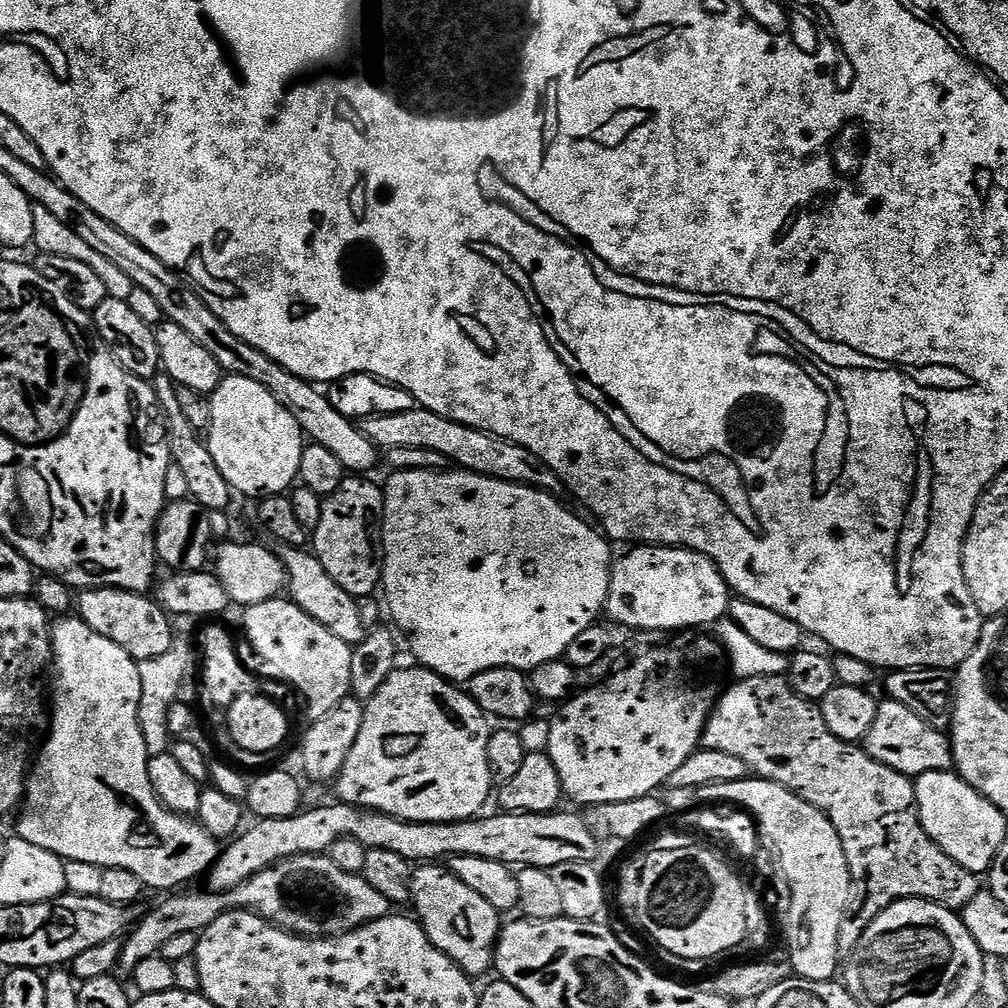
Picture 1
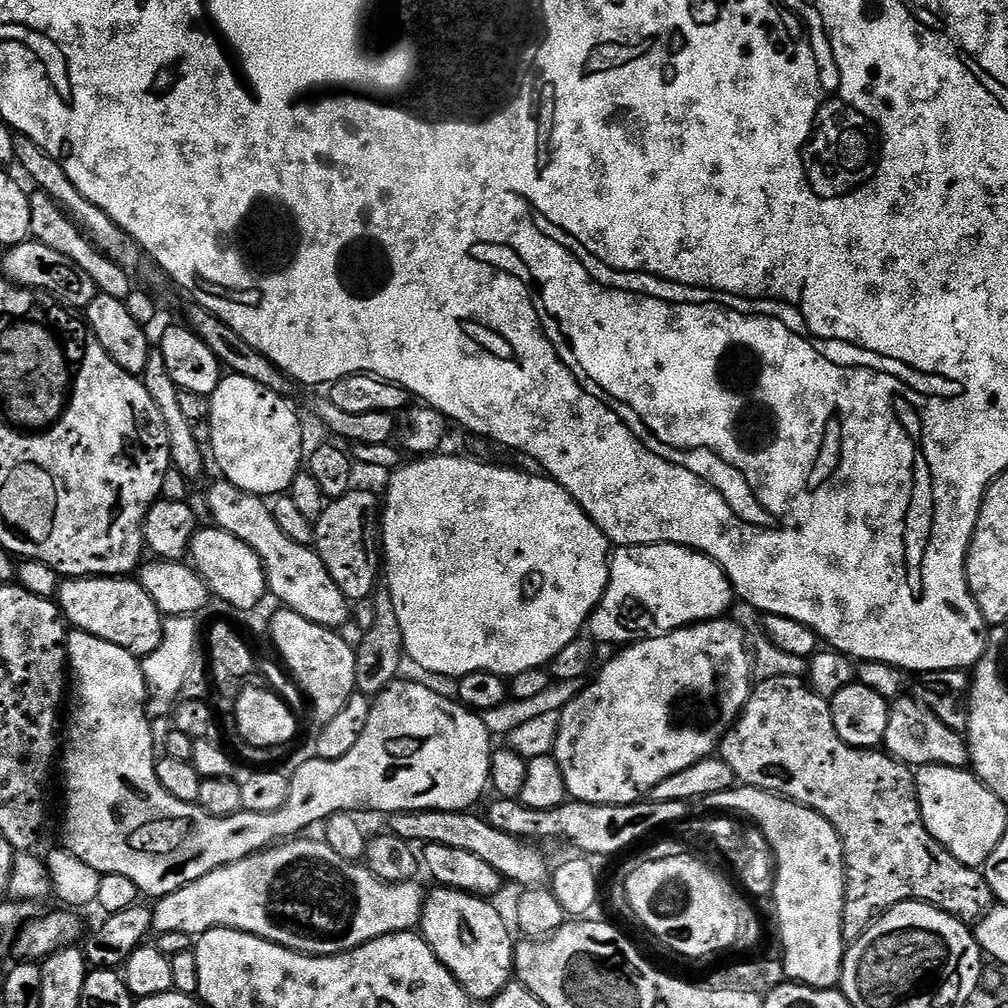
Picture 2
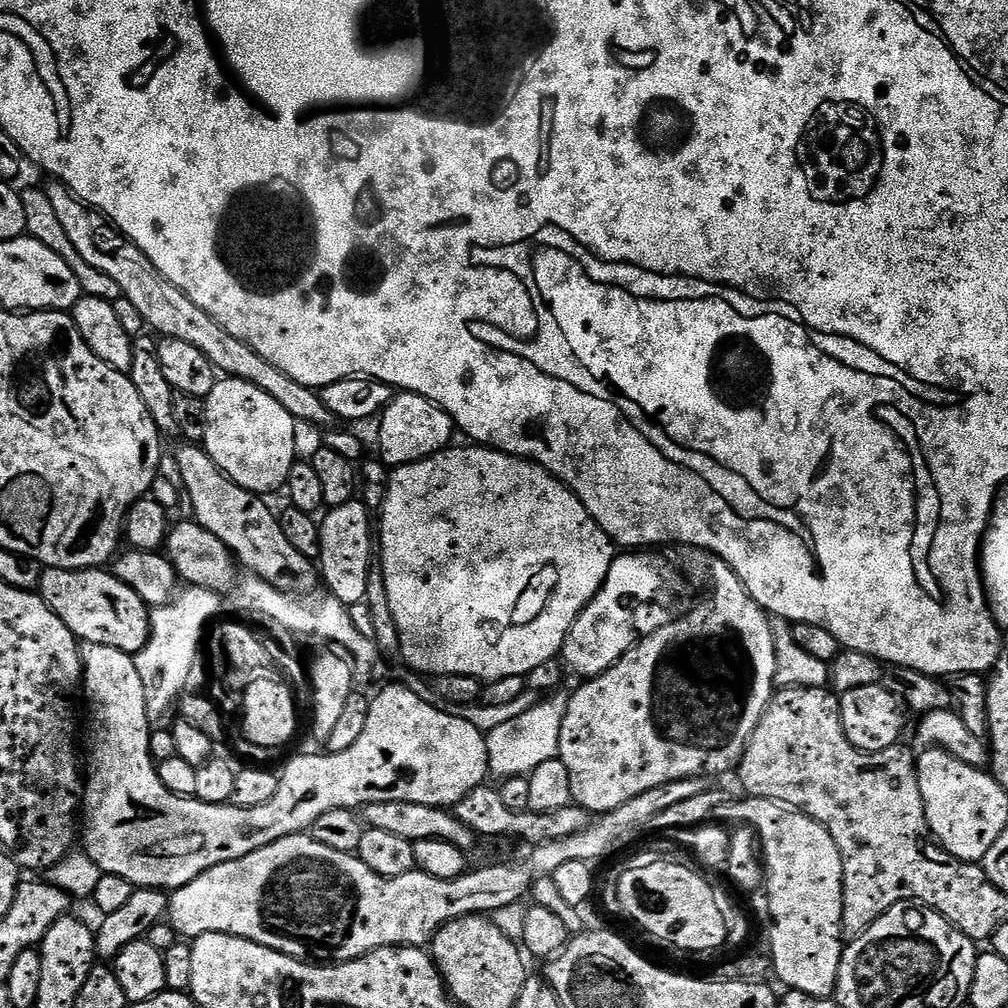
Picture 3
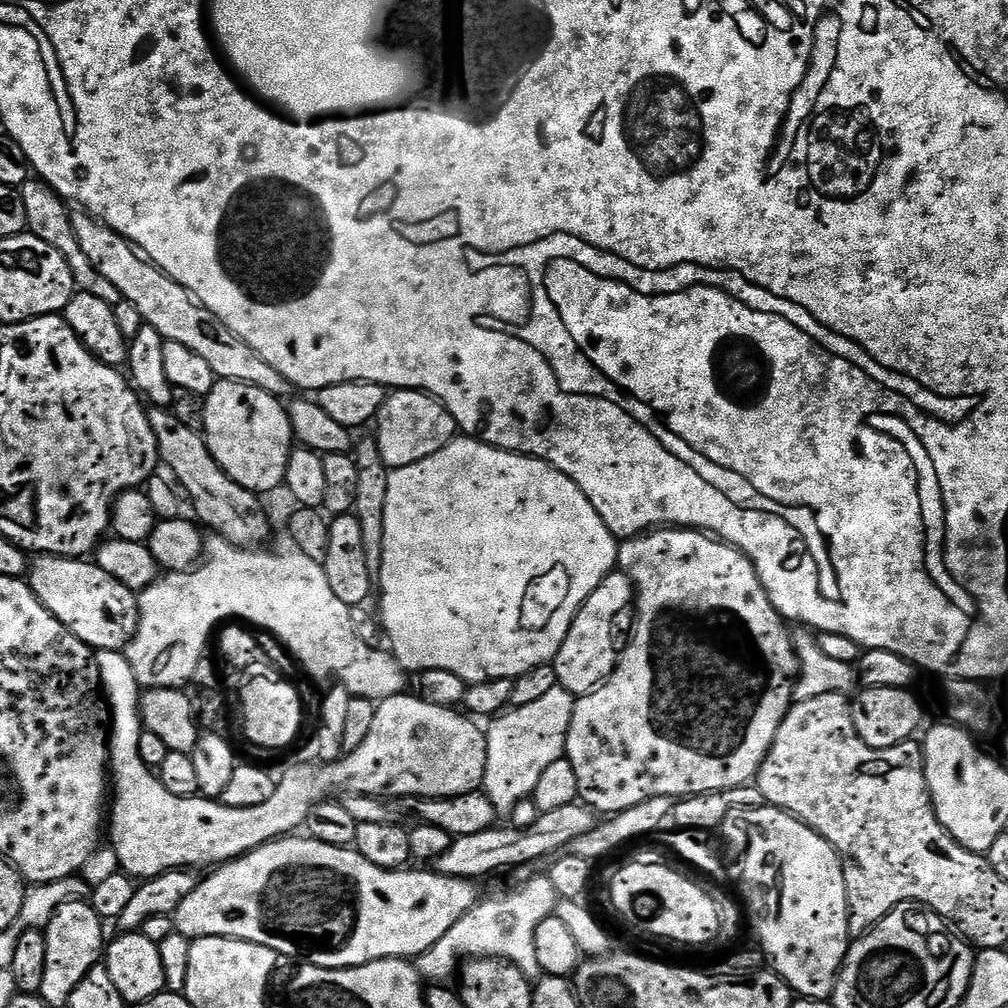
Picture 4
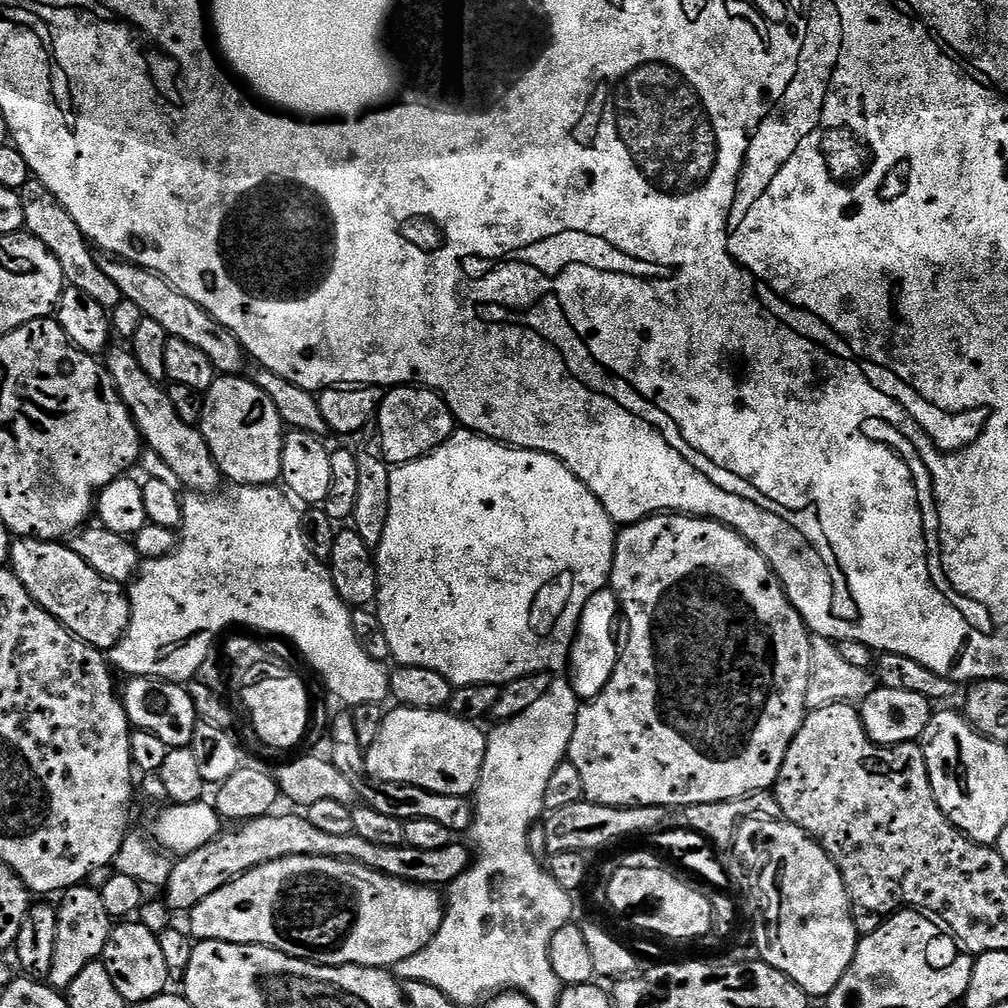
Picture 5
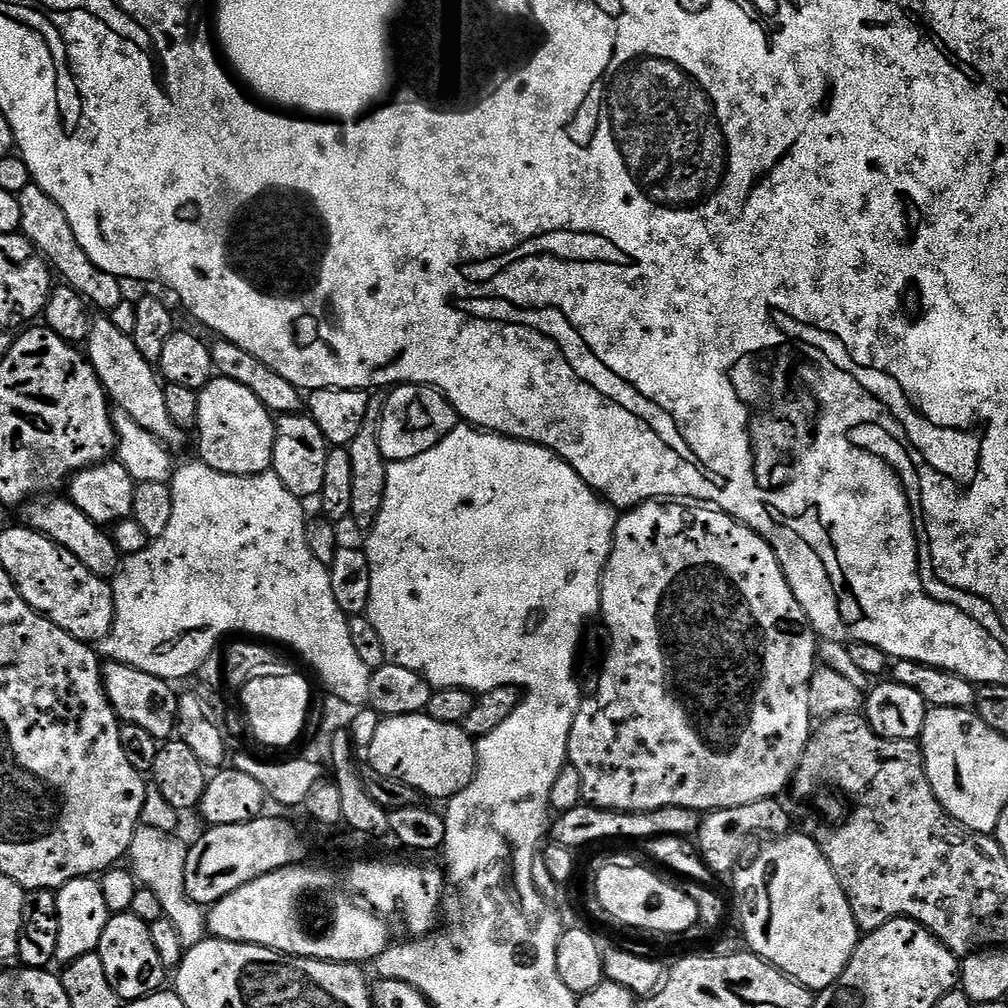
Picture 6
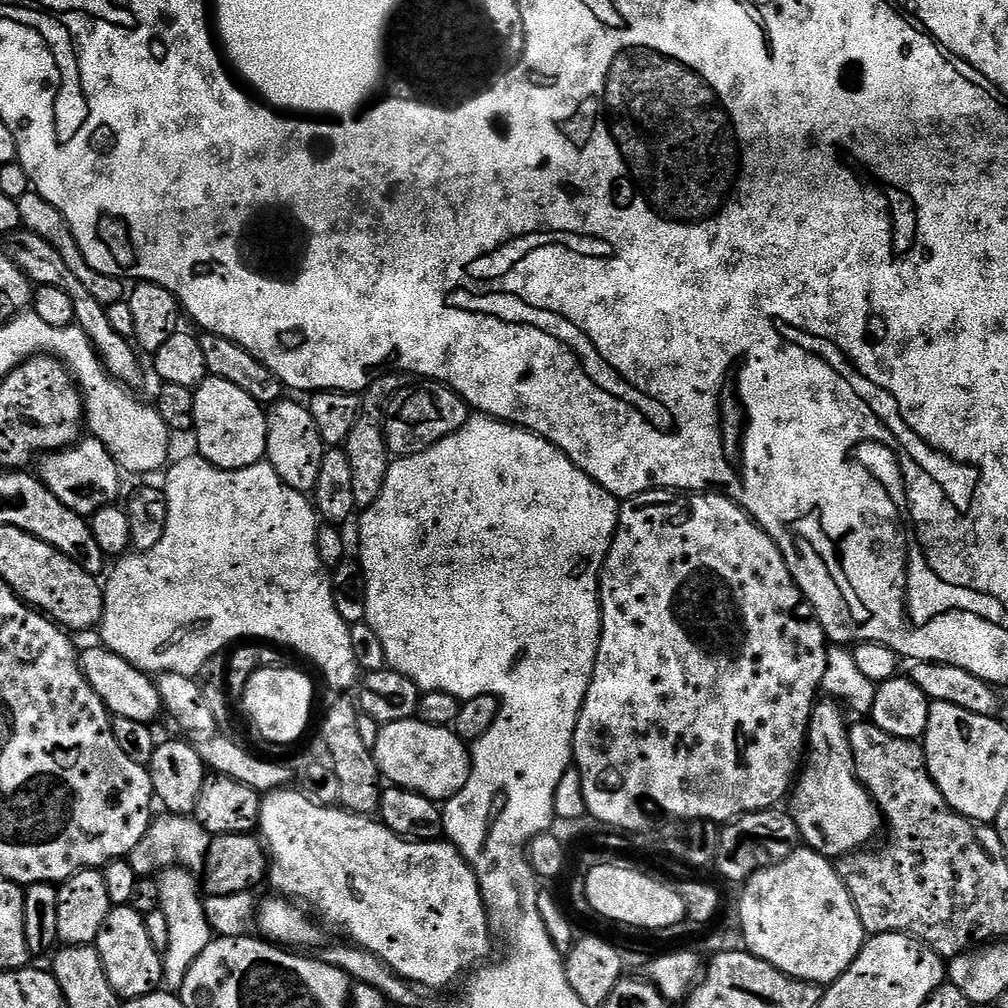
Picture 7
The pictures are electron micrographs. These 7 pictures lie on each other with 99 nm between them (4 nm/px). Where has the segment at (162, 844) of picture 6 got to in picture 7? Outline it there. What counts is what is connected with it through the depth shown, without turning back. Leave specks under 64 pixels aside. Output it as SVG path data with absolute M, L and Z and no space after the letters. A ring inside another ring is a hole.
M168 866L159 873L156 884L160 895L159 909L166 914L166 922L170 933L170 946L162 954L164 962L163 987L168 990L179 990L186 982L186 974L190 974L190 966L194 966L194 958L210 946L214 933L210 922L206 918L204 900L201 891L192 882L191 876L179 866ZM161 875L161 876L160 876ZM197 888L197 890L196 890Z

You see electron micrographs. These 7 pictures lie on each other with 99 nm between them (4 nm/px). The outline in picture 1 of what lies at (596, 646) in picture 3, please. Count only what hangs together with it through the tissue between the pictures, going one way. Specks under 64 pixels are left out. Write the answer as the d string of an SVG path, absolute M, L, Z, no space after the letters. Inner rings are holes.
M641 545L633 549L622 558L617 557L612 566L605 613L616 623L635 631L666 632L704 624L710 626L727 615L732 591L708 556L689 548L673 548L672 545Z

